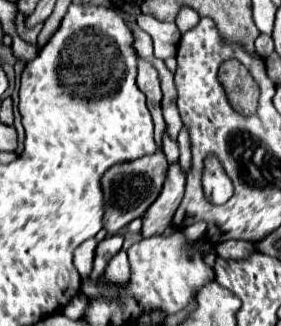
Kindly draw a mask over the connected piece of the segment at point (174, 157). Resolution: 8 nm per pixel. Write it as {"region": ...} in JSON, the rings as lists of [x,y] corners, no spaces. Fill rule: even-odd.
{"region":[[[164,134],[164,146],[162,146],[166,158],[168,158],[168,164],[176,164],[178,162],[178,144],[174,140],[170,140],[166,134]]]}

